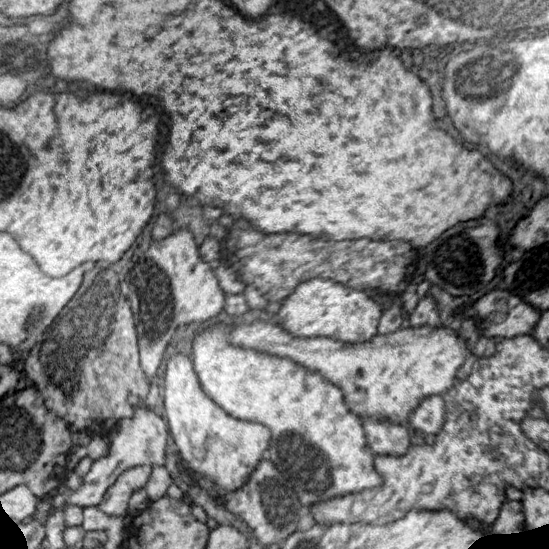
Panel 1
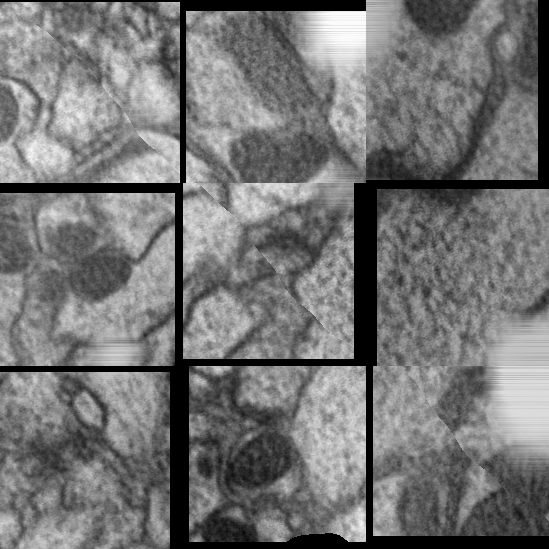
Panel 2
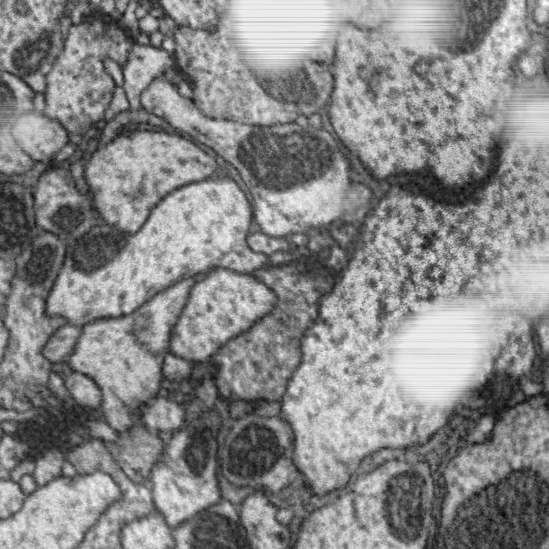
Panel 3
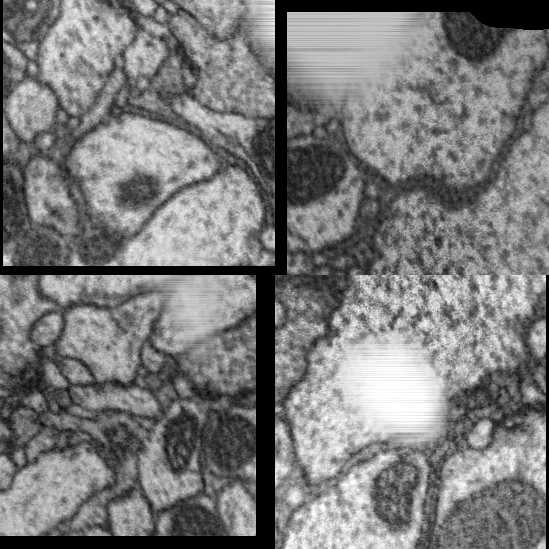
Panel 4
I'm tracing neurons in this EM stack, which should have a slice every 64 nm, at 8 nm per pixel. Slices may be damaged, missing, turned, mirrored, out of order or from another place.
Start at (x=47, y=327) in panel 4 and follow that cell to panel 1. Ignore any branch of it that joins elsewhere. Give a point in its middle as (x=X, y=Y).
(x=390, y=436)

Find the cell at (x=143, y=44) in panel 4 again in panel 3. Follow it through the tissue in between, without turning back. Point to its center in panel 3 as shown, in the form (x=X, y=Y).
(x=144, y=64)

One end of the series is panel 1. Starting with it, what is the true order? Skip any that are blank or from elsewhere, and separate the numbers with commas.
1, 2, 3, 4

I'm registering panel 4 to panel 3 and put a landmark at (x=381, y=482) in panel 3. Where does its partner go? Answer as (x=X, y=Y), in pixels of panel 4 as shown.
(x=370, y=477)

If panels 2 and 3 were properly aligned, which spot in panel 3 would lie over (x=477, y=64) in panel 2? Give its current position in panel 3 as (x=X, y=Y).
(x=496, y=89)

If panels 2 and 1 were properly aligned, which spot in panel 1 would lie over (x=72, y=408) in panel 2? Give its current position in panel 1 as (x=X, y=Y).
(x=436, y=431)

